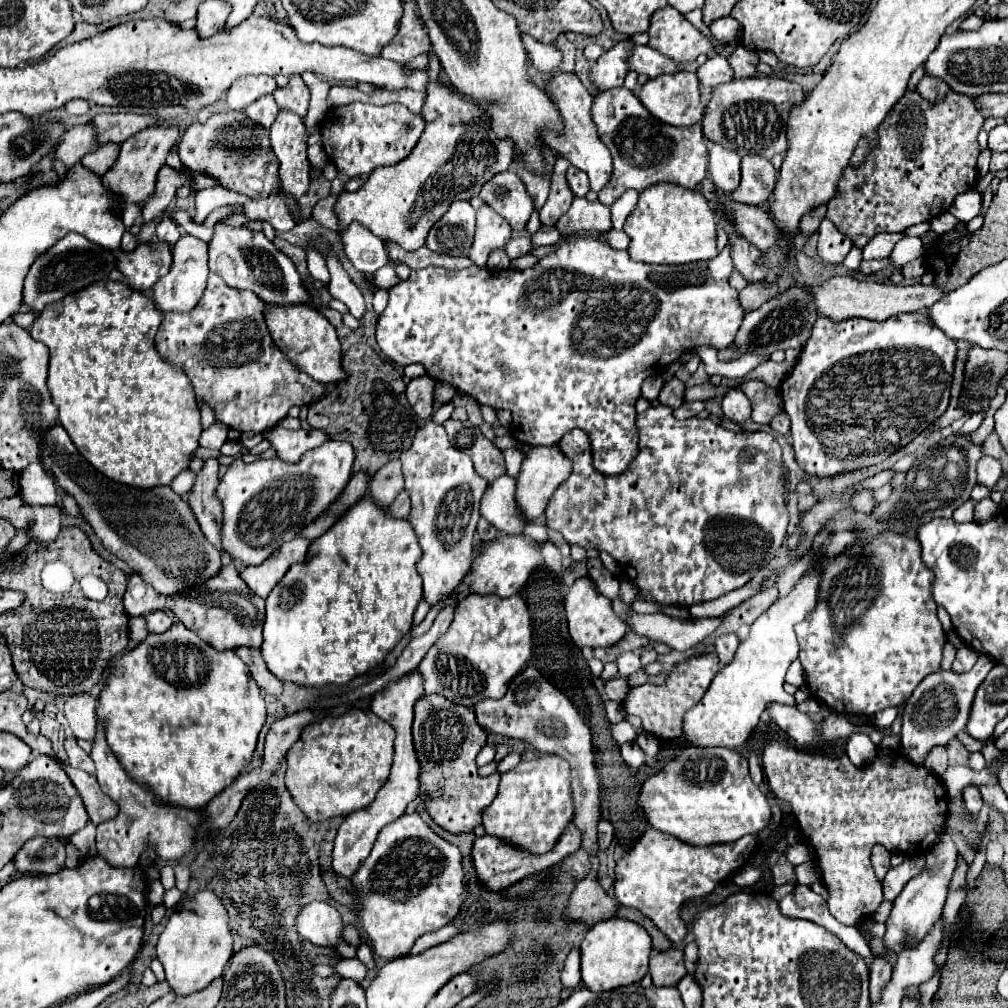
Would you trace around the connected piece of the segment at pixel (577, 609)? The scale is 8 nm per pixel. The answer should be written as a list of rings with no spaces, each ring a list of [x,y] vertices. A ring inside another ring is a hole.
[[[579,578],[571,586],[569,594],[565,596],[565,616],[569,624],[571,640],[577,648],[609,648],[617,644],[627,634],[627,624],[613,612],[611,600],[597,592],[597,586],[591,578]]]

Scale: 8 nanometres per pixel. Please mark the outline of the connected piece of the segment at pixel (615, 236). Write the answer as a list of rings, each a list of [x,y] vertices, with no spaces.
[[[609,230],[609,232],[604,232],[601,234],[602,238],[607,240],[609,246],[613,246],[615,250],[619,248],[619,250],[627,250],[627,246],[629,246],[629,236],[625,234],[625,232],[617,232],[617,230]]]

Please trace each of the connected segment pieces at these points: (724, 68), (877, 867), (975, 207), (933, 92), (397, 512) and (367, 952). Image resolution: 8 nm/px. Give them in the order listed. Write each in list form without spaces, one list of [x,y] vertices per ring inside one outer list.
[[[713,56],[697,68],[697,76],[703,88],[715,88],[733,80],[733,68],[725,56]]]
[[[881,844],[875,846],[875,850],[873,850],[873,870],[875,870],[879,880],[883,880],[885,872],[891,868],[889,856],[891,856],[891,852],[885,846],[881,846]]]
[[[971,190],[971,192],[965,192],[963,196],[957,196],[955,204],[949,208],[949,212],[959,220],[959,222],[969,222],[973,220],[975,216],[981,214],[981,208],[983,208],[983,198],[977,190]]]
[[[923,76],[921,82],[917,84],[917,92],[921,96],[927,96],[929,102],[939,102],[947,90],[949,90],[947,82],[943,82],[941,78],[935,78],[935,76]]]
[[[403,490],[403,492],[397,494],[397,498],[393,500],[393,504],[387,508],[387,514],[389,514],[391,518],[407,518],[409,508],[411,508],[409,496],[407,496],[407,492]]]
[[[361,938],[361,948],[358,948],[356,957],[367,967],[369,972],[378,970],[373,958],[373,952],[367,942],[365,942],[365,938]]]

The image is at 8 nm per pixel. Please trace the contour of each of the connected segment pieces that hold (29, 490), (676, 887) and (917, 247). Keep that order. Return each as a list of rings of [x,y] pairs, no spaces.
[[[29,464],[19,472],[19,486],[27,504],[57,504],[55,480],[45,472],[41,464]]]
[[[649,828],[615,866],[615,898],[651,918],[673,942],[683,942],[687,928],[679,918],[681,904],[693,896],[709,894],[725,876],[741,868],[758,845],[758,836],[743,836],[735,844],[687,844],[661,830]]]
[[[905,236],[901,242],[897,242],[897,246],[893,248],[893,264],[895,268],[903,268],[907,262],[915,260],[921,256],[921,238],[911,238]]]

